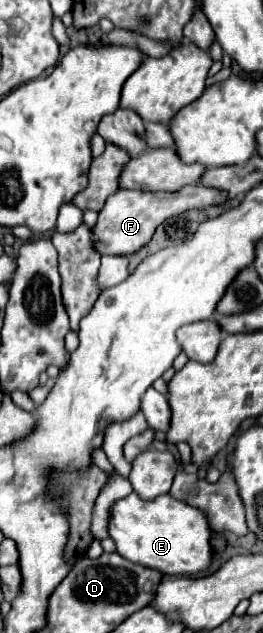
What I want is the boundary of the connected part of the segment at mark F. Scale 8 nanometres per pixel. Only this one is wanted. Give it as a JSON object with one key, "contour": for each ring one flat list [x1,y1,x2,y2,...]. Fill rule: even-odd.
{"contour":[[184,186,178,192,148,192,148,190,118,190,112,198,108,198,104,210,98,216,98,224,92,230,96,238,96,246,102,254,124,254,130,256,146,246,164,220,182,214,194,208,208,208,208,206,222,206,226,204,228,194,224,190,214,190,206,186]]}

